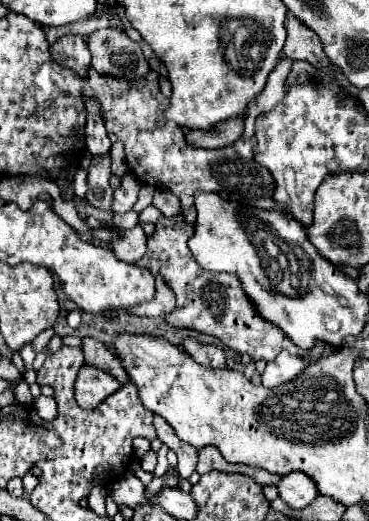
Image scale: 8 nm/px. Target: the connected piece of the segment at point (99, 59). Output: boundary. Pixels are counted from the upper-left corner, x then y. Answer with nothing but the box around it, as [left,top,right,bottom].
[89,29,149,79]

